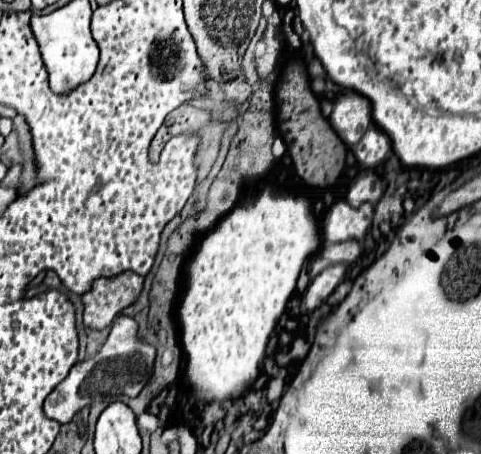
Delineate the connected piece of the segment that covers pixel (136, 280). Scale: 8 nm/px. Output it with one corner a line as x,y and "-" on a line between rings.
123,272
115,278
99,278
93,284
93,290
83,294
85,326
95,330
109,326
119,312
123,312
139,298
143,280
145,276
135,272

